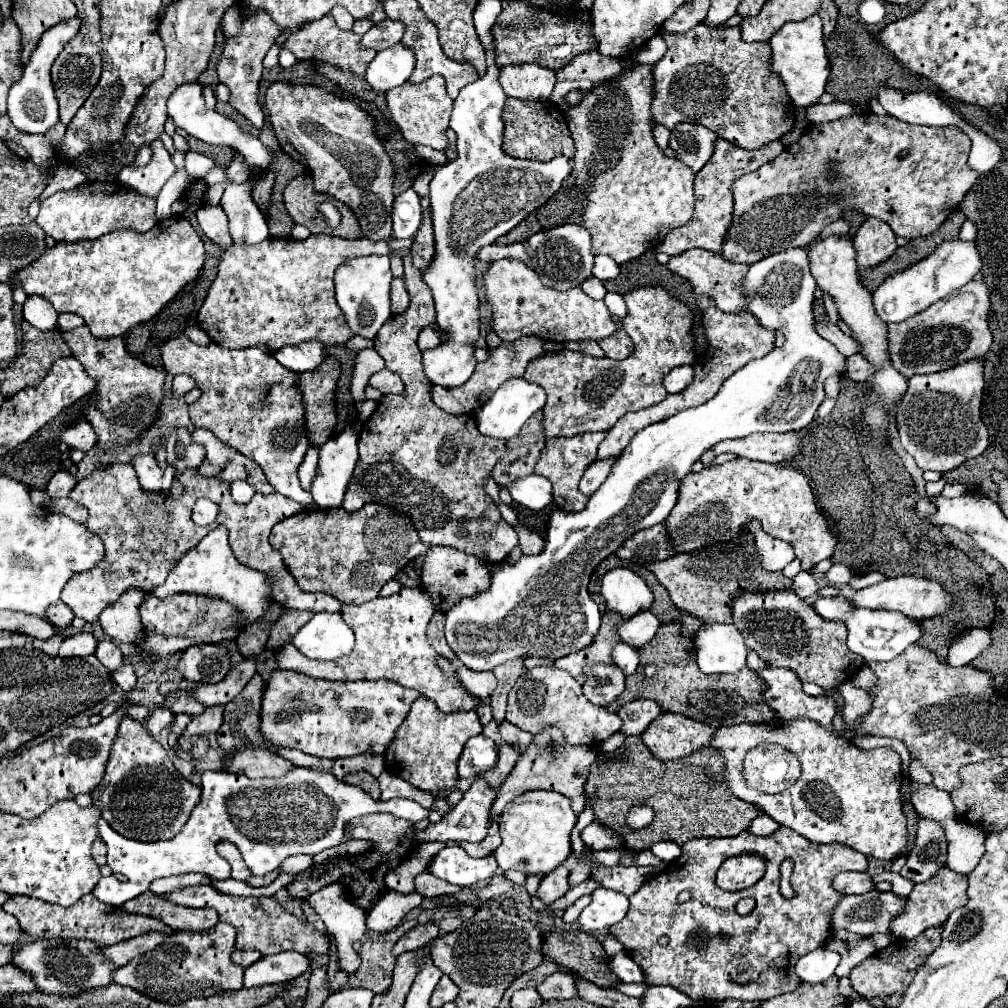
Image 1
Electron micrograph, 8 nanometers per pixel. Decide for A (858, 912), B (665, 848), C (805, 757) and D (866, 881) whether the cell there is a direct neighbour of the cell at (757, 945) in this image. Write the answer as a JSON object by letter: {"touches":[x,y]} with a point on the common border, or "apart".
{"A":{"touches":[832,910]},"B":{"touches":[679,855]},"C":{"touches":[824,843]},"D":{"touches":[843,872]}}

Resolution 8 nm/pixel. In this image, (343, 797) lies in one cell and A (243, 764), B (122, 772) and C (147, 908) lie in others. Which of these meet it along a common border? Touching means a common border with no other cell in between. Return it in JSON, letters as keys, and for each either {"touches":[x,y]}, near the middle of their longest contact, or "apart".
{"A":{"touches":[261,777]},"B":{"touches":[156,840]},"C":{"touches":[141,893]}}

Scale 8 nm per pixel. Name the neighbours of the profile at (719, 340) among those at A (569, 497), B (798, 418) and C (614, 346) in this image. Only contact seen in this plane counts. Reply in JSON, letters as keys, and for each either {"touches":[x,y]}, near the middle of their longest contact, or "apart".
{"A":{"touches":[599,445]},"B":{"touches":[698,404]},"C":"apart"}

